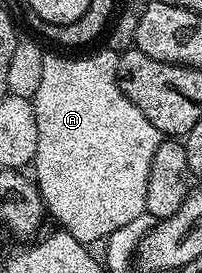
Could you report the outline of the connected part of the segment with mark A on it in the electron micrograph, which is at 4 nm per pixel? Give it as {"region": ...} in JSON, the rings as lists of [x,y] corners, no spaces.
{"region":[[[106,47],[100,48],[100,53],[91,53],[88,57],[58,57],[57,54],[48,52],[45,56],[45,68],[43,68],[41,74],[41,84],[37,87],[37,95],[33,98],[33,104],[35,107],[35,114],[37,115],[37,155],[35,156],[33,162],[33,172],[34,180],[39,186],[39,194],[43,196],[43,204],[45,206],[46,212],[49,214],[50,220],[51,217],[56,221],[58,228],[64,233],[73,235],[73,239],[77,239],[81,244],[91,247],[94,246],[94,241],[98,243],[103,243],[106,241],[107,237],[113,234],[113,231],[120,230],[121,227],[124,227],[125,223],[132,222],[133,219],[146,214],[147,208],[145,207],[145,191],[147,190],[147,180],[149,179],[149,167],[153,167],[153,155],[157,155],[157,149],[159,144],[164,141],[164,134],[157,131],[157,127],[153,127],[153,123],[149,123],[149,119],[145,119],[145,115],[141,115],[141,110],[138,107],[133,107],[133,103],[129,103],[129,99],[121,91],[119,86],[119,80],[117,79],[117,63],[119,62],[119,53],[112,51]]]}

